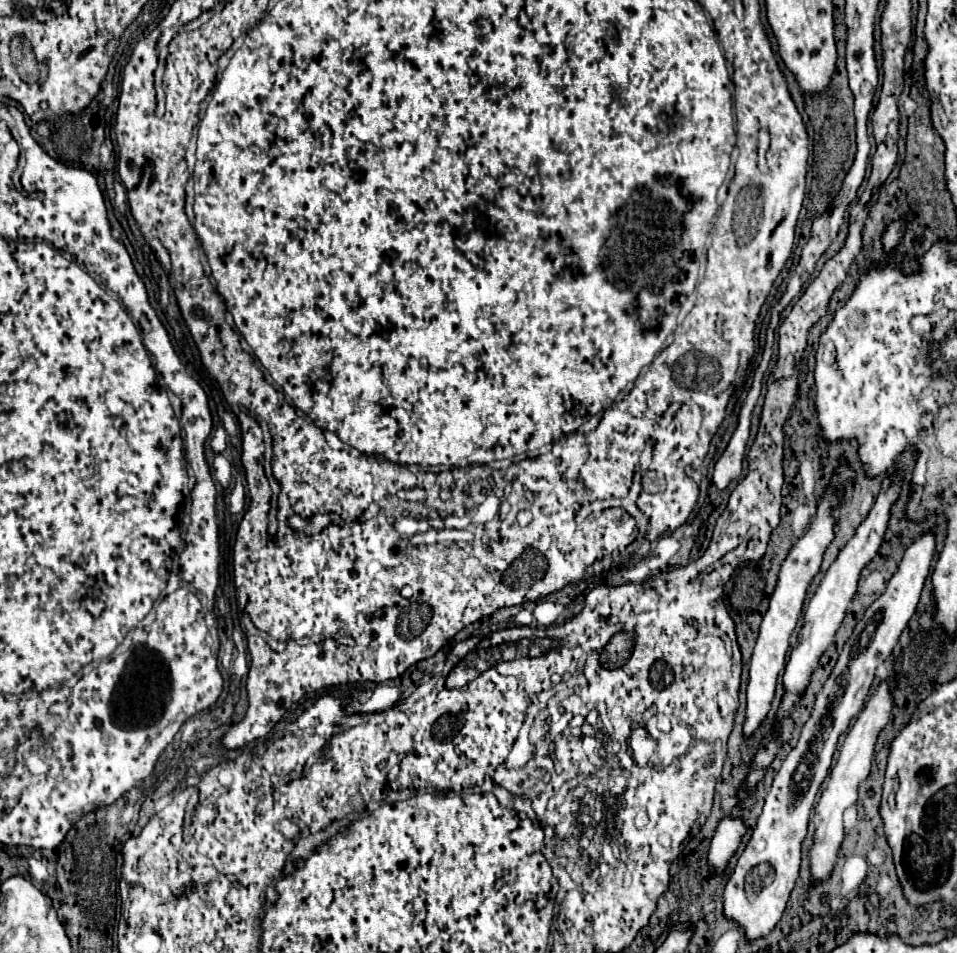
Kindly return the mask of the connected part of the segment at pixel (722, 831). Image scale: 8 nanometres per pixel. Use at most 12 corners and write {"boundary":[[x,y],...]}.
{"boundary":[[724,818],[710,844],[714,872],[726,868],[746,832],[742,818]]}

